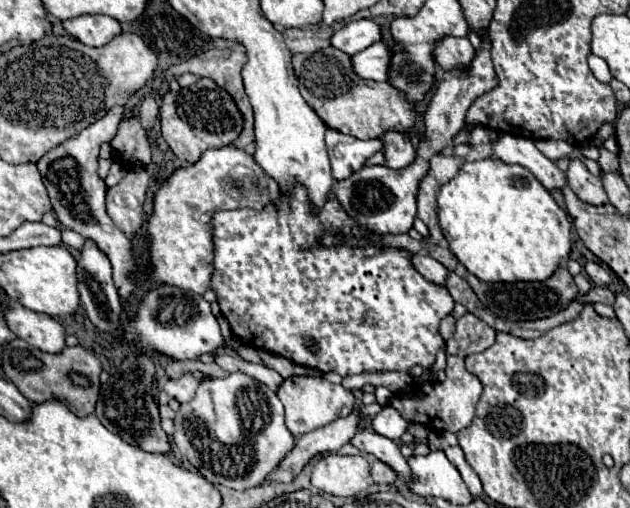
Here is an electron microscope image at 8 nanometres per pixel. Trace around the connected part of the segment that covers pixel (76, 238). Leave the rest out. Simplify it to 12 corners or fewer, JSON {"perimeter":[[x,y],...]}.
{"perimeter":[[62,227],[62,243],[82,249],[84,237]]}

